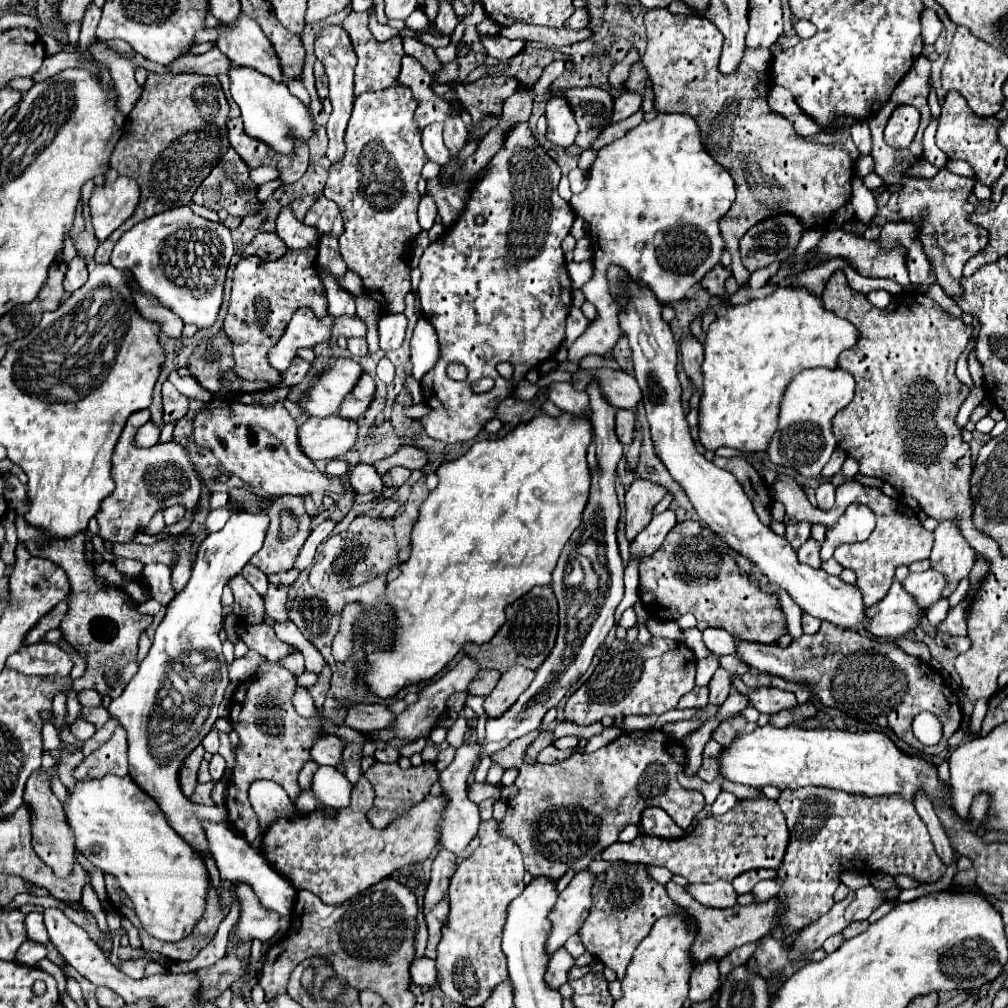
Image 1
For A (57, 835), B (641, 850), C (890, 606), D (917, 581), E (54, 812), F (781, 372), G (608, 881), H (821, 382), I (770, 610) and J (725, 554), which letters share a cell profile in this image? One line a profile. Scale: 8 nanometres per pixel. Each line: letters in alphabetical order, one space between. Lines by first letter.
A E
B
C
D
F
G
H
I J

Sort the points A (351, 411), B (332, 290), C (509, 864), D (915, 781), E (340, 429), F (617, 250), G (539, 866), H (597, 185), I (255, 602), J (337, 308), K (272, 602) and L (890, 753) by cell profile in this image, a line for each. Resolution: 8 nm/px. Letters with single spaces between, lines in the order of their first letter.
A
B J
C
D L
E
F H
G
I
K

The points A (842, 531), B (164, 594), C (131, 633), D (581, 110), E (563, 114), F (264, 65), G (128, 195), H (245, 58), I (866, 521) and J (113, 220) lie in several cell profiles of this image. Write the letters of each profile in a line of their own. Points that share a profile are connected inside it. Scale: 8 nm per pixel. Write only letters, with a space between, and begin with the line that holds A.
A I
B
C
D
E
F H
G J

